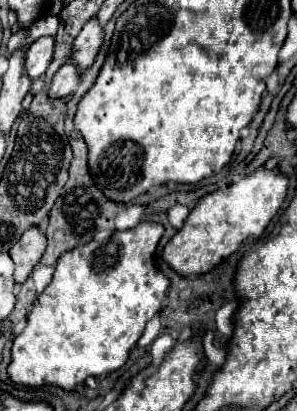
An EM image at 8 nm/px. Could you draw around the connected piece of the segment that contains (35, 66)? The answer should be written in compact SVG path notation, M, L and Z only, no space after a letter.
M43 36L35 40L25 52L25 72L31 80L41 78L53 56L53 36Z

